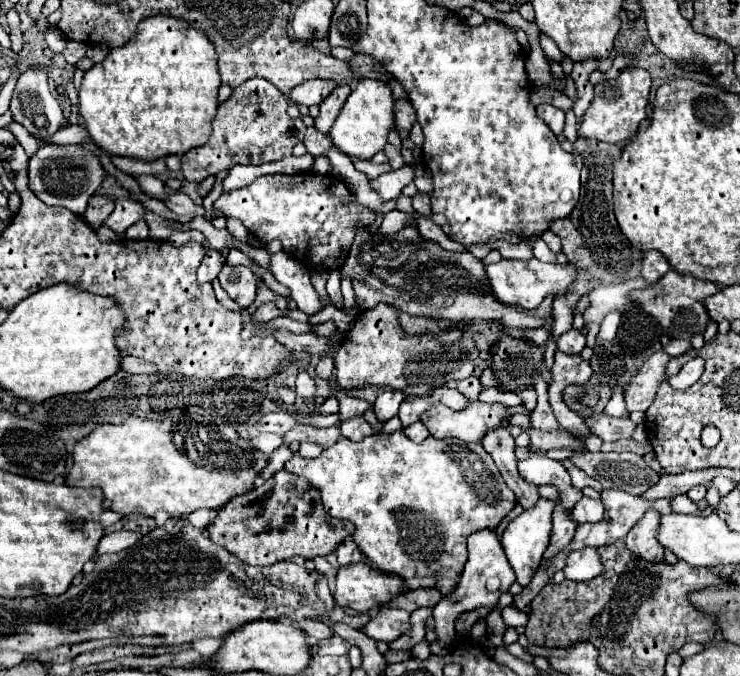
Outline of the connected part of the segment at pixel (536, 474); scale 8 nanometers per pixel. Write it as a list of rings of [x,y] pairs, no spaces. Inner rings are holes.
[[[531,456],[527,460],[519,462],[519,474],[536,486],[555,486],[561,494],[561,502],[565,502],[567,514],[571,514],[571,508],[577,504],[577,500],[583,496],[581,490],[573,488],[569,472],[563,468],[561,462],[551,460],[547,456]]]

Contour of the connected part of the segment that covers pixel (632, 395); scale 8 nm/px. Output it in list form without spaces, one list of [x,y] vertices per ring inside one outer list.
[[[659,350],[639,368],[639,374],[631,378],[631,384],[627,384],[623,392],[627,412],[645,412],[651,406],[659,388],[659,380],[665,378],[667,362],[669,356]]]

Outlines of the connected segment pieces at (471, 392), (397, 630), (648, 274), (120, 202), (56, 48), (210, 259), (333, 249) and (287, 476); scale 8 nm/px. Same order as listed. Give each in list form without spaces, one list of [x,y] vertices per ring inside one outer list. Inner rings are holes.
[[[466,378],[465,380],[447,382],[448,387],[453,388],[453,386],[464,394],[470,401],[478,401],[478,392],[481,391],[481,385],[477,381],[472,381],[473,379]]]
[[[381,608],[379,614],[371,618],[361,630],[377,642],[397,640],[401,634],[409,632],[409,612],[397,608]]]
[[[649,250],[649,252],[645,252],[641,276],[643,276],[649,284],[657,282],[657,280],[659,280],[663,274],[667,274],[669,270],[671,270],[671,266],[669,266],[667,258],[665,258],[661,252],[657,252],[657,250]]]
[[[115,198],[115,210],[109,214],[107,220],[103,220],[103,226],[111,228],[117,234],[125,234],[125,230],[131,224],[143,218],[145,218],[145,208],[139,202],[133,202],[129,198]]]
[[[49,28],[45,32],[45,40],[47,40],[51,52],[55,52],[55,54],[61,54],[63,52],[63,48],[65,48],[65,36],[63,36],[63,32]]]
[[[209,248],[207,254],[205,254],[205,258],[203,258],[203,262],[201,262],[201,266],[199,266],[199,270],[197,270],[197,280],[201,284],[213,282],[217,278],[217,274],[221,272],[223,264],[225,264],[225,258],[217,250]]]
[[[315,172],[261,176],[245,188],[223,192],[213,206],[231,218],[239,218],[263,244],[281,240],[285,254],[303,262],[305,268],[325,271],[339,270],[345,264],[357,224],[367,228],[377,218],[375,210],[359,204],[339,178]]]
[[[281,470],[263,486],[231,500],[219,510],[217,518],[209,522],[209,538],[251,566],[271,566],[293,556],[307,560],[333,552],[353,532],[353,524],[327,516],[315,488],[307,488],[305,494],[295,496],[295,478],[303,476]]]

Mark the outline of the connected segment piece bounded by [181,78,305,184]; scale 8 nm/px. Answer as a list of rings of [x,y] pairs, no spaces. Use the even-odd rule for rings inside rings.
[[[251,78],[219,106],[213,120],[213,134],[205,146],[193,148],[181,156],[181,170],[187,182],[199,184],[207,176],[215,176],[237,164],[267,164],[291,156],[293,146],[303,140],[305,124],[301,118],[287,114],[287,98],[271,86],[269,80]]]

